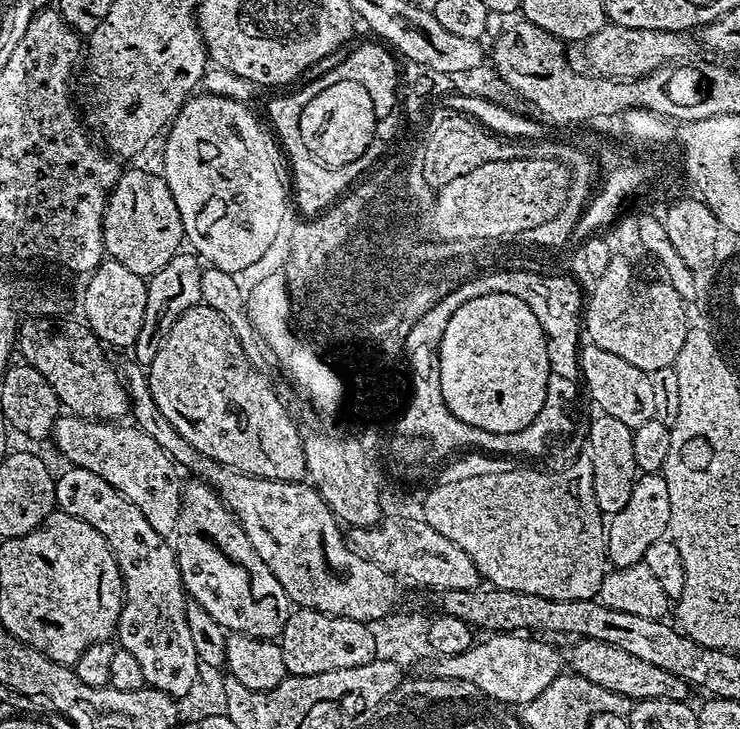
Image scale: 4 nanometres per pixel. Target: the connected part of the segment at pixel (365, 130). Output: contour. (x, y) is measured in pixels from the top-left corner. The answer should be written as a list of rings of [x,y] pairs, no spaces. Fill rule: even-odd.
[[[340,82],[340,88],[311,99],[306,110],[301,111],[300,124],[302,139],[318,163],[325,168],[342,168],[362,159],[364,144],[372,136],[372,104],[368,104],[364,88],[356,88],[353,82]]]

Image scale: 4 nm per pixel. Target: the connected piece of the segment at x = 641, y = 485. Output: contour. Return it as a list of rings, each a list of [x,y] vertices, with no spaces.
[[[644,474],[639,477],[630,490],[630,502],[617,516],[611,517],[606,524],[606,560],[613,569],[632,568],[641,563],[650,550],[659,540],[665,539],[669,531],[670,522],[670,490],[666,490],[663,475]]]

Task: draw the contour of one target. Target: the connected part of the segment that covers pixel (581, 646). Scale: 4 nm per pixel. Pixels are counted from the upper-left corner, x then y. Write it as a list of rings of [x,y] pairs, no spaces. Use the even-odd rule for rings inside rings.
[[[577,639],[576,644],[566,652],[566,664],[577,677],[585,679],[601,688],[603,693],[613,697],[625,696],[628,702],[641,700],[683,700],[689,699],[689,684],[682,678],[670,674],[670,670],[662,670],[662,666],[650,666],[650,662],[642,662],[642,658],[634,658],[634,654],[626,654],[626,650],[618,650],[597,640]]]

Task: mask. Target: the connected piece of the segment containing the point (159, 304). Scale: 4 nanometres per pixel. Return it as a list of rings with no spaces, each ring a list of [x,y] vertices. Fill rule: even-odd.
[[[181,251],[158,274],[147,277],[148,293],[146,294],[146,314],[142,318],[142,330],[138,330],[136,347],[134,349],[135,363],[147,366],[154,362],[158,355],[158,350],[162,350],[162,342],[166,342],[166,334],[190,310],[194,305],[201,303],[200,299],[200,274],[202,264],[191,251]]]

